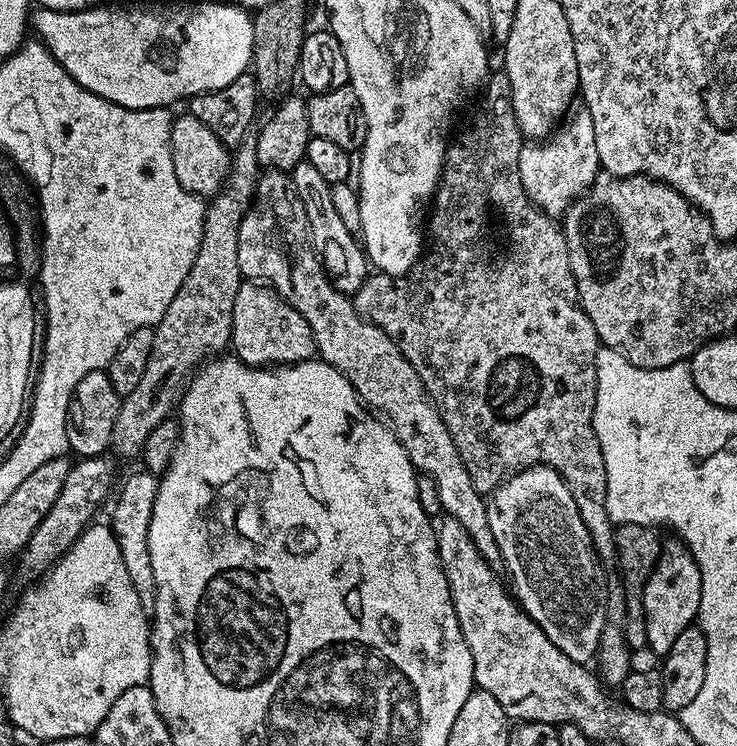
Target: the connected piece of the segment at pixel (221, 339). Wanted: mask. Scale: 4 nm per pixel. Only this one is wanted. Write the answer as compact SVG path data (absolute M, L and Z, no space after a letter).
M249 130L231 153L232 166L220 191L211 197L204 214L204 229L190 274L178 286L166 314L154 326L154 350L138 386L122 397L118 418L114 418L111 451L121 461L141 455L150 430L154 430L177 411L188 381L209 358L223 353L232 343L234 298L242 283L238 266L238 230L254 200L262 169L256 153L256 132Z

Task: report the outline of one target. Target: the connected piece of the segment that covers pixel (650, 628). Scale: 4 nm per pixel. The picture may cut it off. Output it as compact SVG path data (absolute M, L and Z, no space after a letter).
M679 539L665 543L660 549L660 557L644 584L644 617L646 618L646 648L657 658L668 655L670 646L682 635L682 630L697 623L699 602L702 597L702 574L698 562L690 554L688 547Z

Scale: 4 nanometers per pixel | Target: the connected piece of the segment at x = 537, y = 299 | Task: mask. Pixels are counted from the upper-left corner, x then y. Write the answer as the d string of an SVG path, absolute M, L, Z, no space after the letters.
M493 71L483 85L479 100L480 105L477 106L468 129L457 140L453 139L449 143L448 153L444 155L444 173L440 175L440 187L436 190L434 203L430 208L430 219L426 224L426 232L430 237L426 244L427 251L417 260L412 271L404 276L373 271L366 278L366 282L362 282L355 296L351 297L352 305L356 307L358 315L384 331L392 339L394 346L402 350L406 362L410 362L410 366L418 370L422 386L426 386L442 422L446 422L446 430L450 430L450 438L454 438L458 454L462 454L462 466L466 466L470 482L474 482L474 490L481 494L491 494L509 476L536 464L553 468L566 482L566 486L570 486L574 502L578 502L578 514L582 514L582 522L586 522L586 530L590 534L596 555L601 561L612 562L616 558L616 538L610 514L606 514L606 466L602 462L602 450L598 446L598 438L592 425L596 401L596 355L602 345L594 330L594 322L590 322L586 310L580 305L578 286L570 270L570 254L566 250L566 238L561 225L553 217L547 216L522 186L522 178L518 174L518 154L522 147L522 137L518 118L514 114L507 72Z

